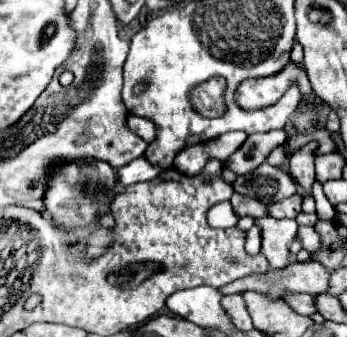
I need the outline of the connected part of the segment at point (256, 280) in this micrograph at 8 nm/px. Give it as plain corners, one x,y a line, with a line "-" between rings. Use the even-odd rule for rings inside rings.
318,261
292,263
284,269
268,269
266,273
248,275
232,281
226,287
220,287
222,293
242,293
242,291
260,291
270,293
274,299
284,297
286,293
326,293
330,273

